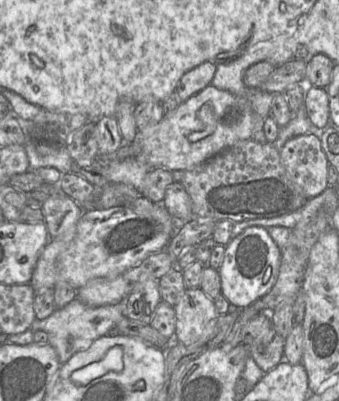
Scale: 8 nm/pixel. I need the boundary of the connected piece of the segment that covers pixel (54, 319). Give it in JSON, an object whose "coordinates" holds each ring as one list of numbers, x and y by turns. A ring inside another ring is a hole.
{"coordinates":[[78,298,54,312,43,320,36,319,31,325,31,330,42,330,48,335,48,343,55,349,61,364,67,362,77,352,88,348,95,340,113,334,117,322,125,317,127,298,121,301,102,306,90,306]]}

